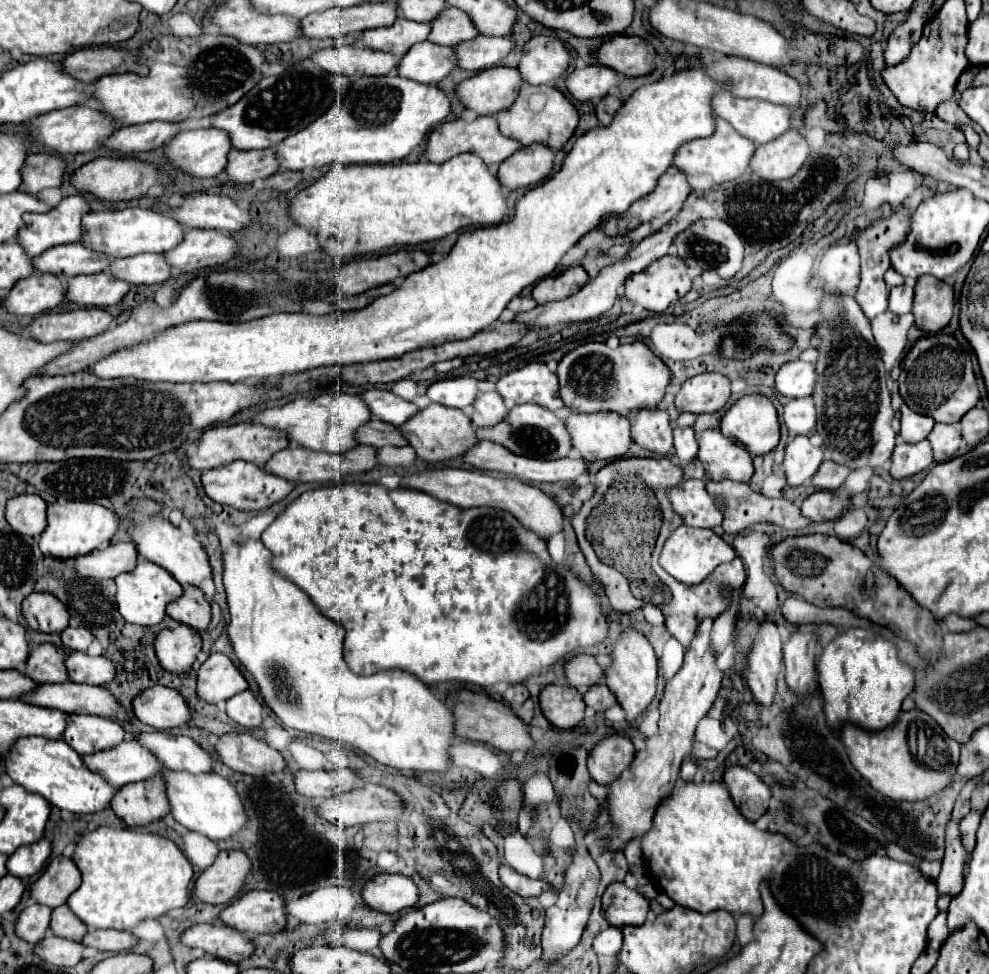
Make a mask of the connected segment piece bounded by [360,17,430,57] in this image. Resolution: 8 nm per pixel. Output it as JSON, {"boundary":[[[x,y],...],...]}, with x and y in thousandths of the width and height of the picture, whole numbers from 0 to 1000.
{"boundary":[[[402,17],[394,28],[370,32],[364,38],[364,42],[374,50],[382,50],[382,52],[390,52],[400,59],[406,59],[419,44],[431,42],[433,36],[435,36],[435,24],[421,24],[421,22]]]}

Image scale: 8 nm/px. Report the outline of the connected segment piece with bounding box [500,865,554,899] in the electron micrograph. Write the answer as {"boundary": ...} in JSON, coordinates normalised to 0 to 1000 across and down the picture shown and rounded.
{"boundary":[[[508,888],[506,890],[506,902],[508,902],[508,907],[516,913],[516,915],[520,915],[522,919],[526,919],[526,921],[544,921],[544,919],[548,919],[550,915],[558,915],[560,911],[556,909],[556,907],[552,907],[552,905],[548,905],[548,902],[534,902],[534,900],[530,900],[530,898],[526,898],[526,896],[522,896],[518,890],[514,890],[514,888]]]}

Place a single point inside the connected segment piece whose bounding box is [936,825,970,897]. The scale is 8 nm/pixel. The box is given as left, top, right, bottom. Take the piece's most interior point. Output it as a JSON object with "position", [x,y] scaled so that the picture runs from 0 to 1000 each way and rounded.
{"position":[961,905]}

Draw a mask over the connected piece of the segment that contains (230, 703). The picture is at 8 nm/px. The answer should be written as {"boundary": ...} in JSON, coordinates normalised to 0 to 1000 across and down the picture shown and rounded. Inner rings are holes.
{"boundary":[[[253,707],[237,714],[235,718],[229,720],[229,732],[235,740],[239,740],[243,746],[257,748],[265,744],[265,732],[267,724],[261,718],[261,714]]]}

